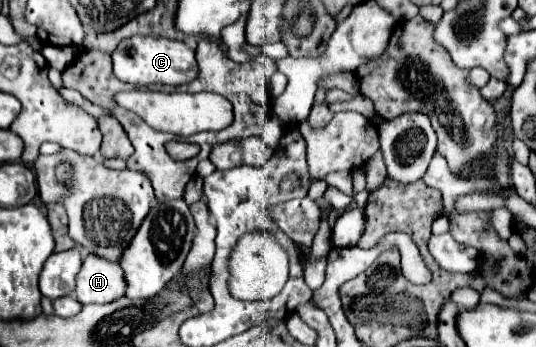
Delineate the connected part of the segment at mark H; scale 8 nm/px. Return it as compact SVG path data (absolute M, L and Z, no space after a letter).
M92 253L86 255L76 277L76 299L82 305L110 303L122 297L124 291L124 273L116 261L106 261L102 257L94 257Z

